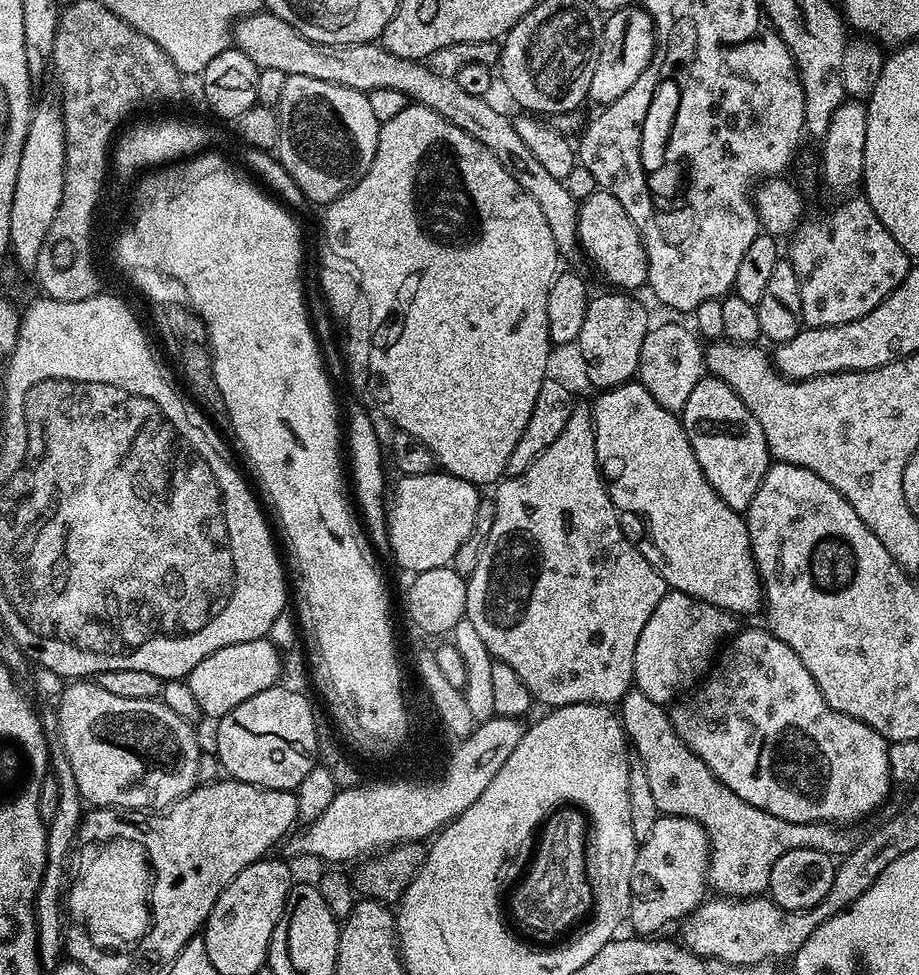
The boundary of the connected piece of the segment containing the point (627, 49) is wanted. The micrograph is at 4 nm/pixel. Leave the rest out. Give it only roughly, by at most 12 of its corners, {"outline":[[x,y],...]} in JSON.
{"outline":[[640,6],[604,21],[588,100],[614,103],[656,52]]}

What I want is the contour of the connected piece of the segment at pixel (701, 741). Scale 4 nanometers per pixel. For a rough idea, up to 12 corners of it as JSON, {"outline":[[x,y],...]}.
{"outline":[[768,631],[723,645],[672,725],[738,798],[852,826],[889,741]]}

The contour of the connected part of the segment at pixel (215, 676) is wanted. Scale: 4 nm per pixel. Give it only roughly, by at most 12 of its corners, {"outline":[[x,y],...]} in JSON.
{"outline":[[271,640],[202,658],[186,682],[206,717],[281,683]]}

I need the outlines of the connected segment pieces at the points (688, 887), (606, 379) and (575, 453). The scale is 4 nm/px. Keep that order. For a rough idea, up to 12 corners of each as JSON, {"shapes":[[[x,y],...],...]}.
{"shapes":[[[660,815],[639,841],[630,924],[656,934],[706,899],[708,835]],[[635,295],[588,302],[578,343],[596,390],[640,371],[650,321]],[[591,407],[496,513],[467,620],[537,705],[619,705],[670,591]]]}

